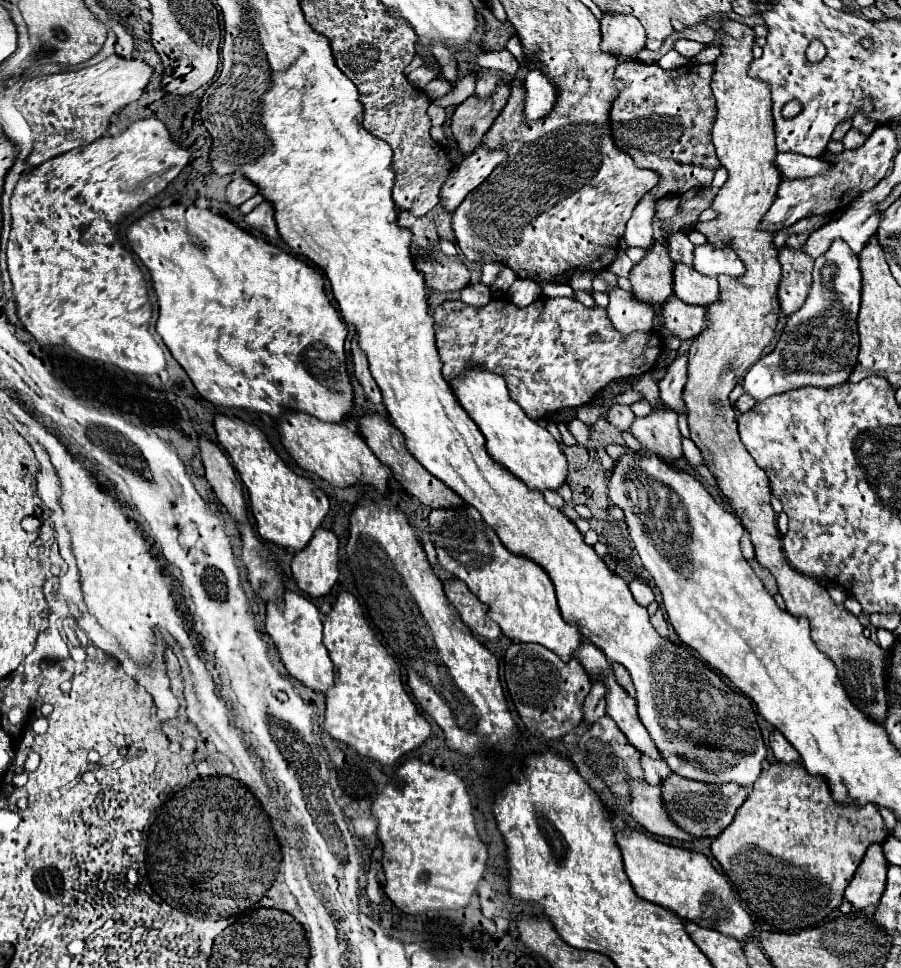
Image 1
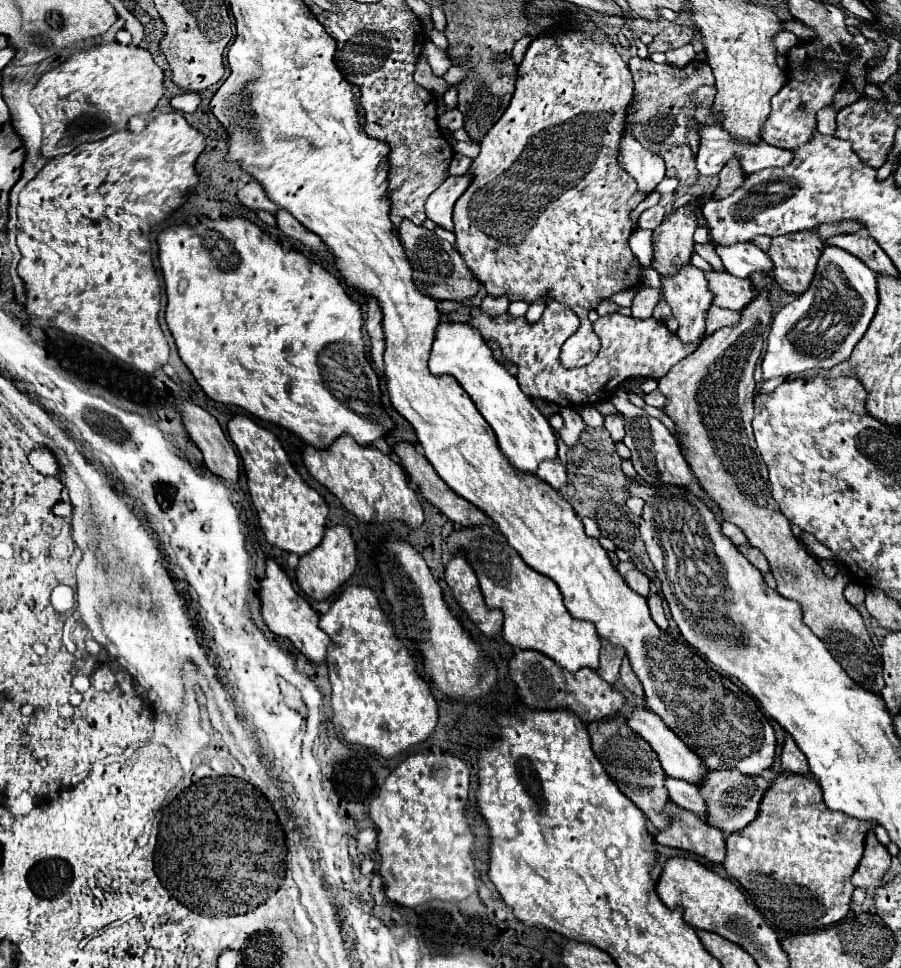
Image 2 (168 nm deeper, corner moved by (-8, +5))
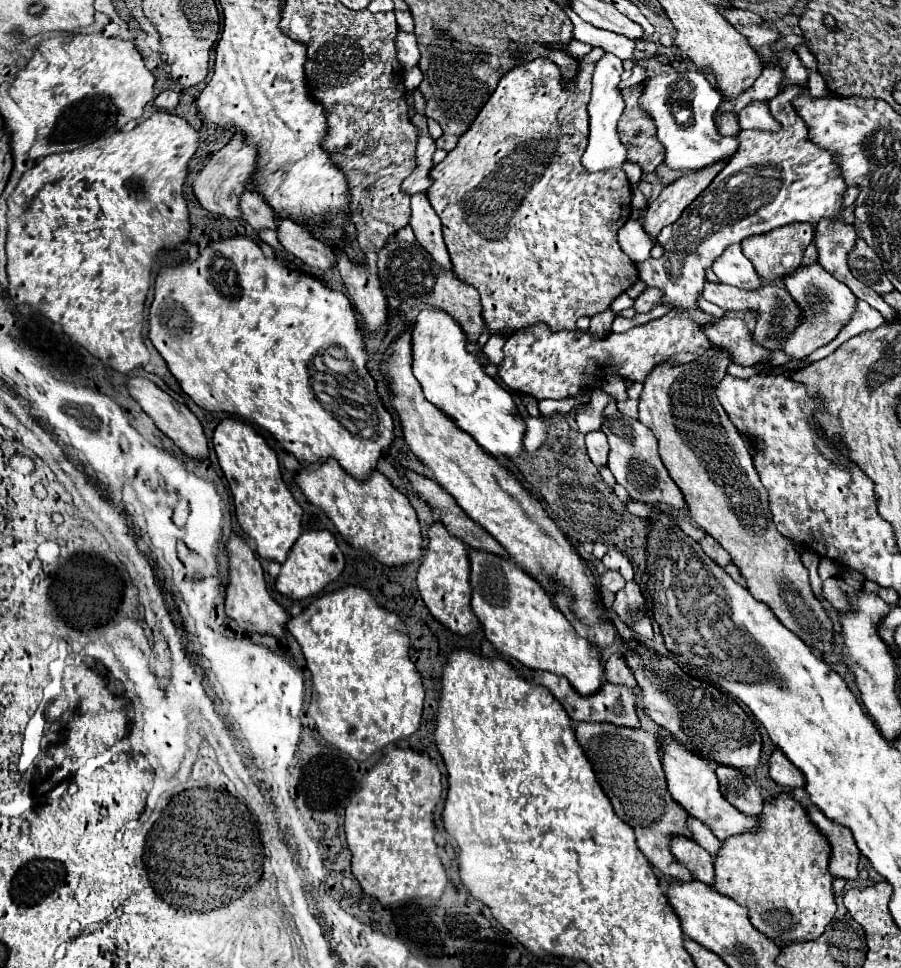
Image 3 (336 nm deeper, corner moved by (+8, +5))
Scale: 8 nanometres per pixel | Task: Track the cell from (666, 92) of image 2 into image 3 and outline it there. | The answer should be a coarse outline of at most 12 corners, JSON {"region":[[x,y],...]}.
{"region":[[640,84],[622,90],[618,122],[628,160],[642,172],[664,162],[652,118],[638,106]]}

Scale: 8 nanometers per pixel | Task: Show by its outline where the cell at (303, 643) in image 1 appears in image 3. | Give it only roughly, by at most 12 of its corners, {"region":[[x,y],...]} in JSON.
{"region":[[244,538],[226,542],[226,616],[282,638],[288,614],[270,598]]}

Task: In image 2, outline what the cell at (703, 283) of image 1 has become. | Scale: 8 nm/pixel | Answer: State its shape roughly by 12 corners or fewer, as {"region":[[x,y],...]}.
{"region":[[706,272],[720,308],[740,312],[754,298],[748,278]]}

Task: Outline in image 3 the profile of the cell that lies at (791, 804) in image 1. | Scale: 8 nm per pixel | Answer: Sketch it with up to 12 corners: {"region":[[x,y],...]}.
{"region":[[790,794],[714,856],[714,890],[778,944],[836,914],[828,840]]}

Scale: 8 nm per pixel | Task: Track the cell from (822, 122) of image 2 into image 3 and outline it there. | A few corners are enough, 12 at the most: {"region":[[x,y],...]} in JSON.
{"region":[[808,70],[808,90],[812,98],[826,96],[824,78],[818,70]]}

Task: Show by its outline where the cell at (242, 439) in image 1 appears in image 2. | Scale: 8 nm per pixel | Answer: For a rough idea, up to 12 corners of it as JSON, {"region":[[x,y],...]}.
{"region":[[228,422],[266,540],[298,556],[324,536],[328,504],[276,436]]}

